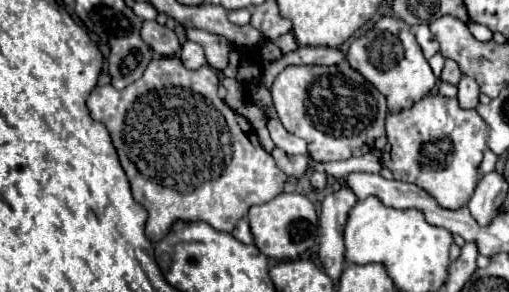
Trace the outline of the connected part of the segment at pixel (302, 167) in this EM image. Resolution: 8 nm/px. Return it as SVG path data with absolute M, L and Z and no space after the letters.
M274 148L272 156L274 156L278 168L280 168L286 176L292 176L292 178L296 178L296 180L302 178L302 176L308 172L308 168L310 168L308 156L288 156L288 154L282 152L280 148Z

